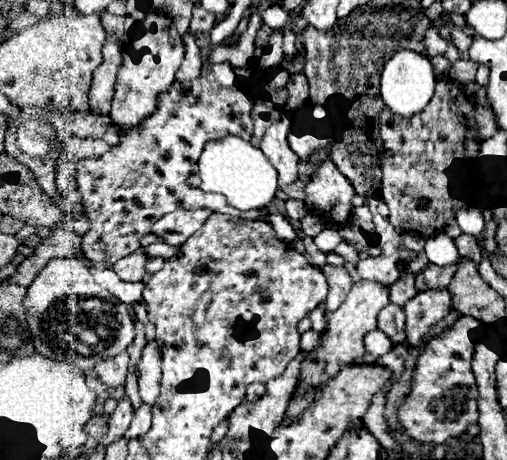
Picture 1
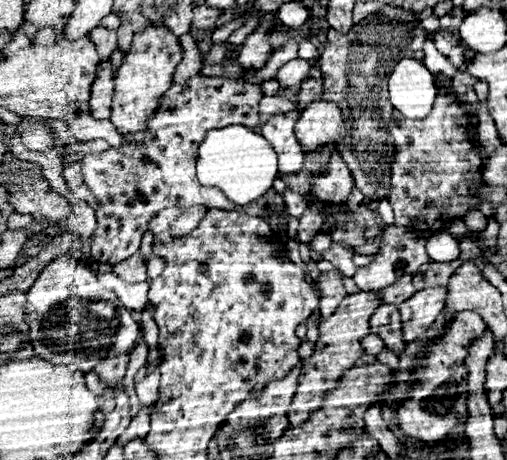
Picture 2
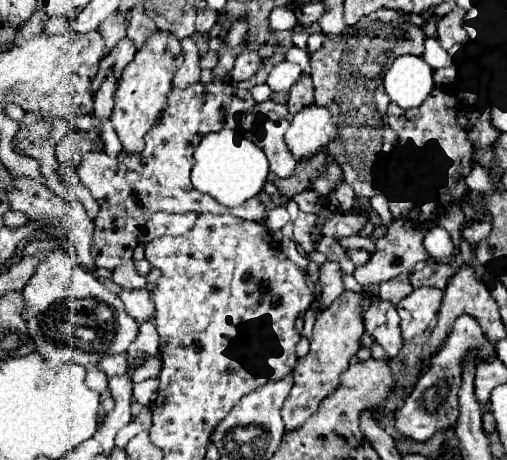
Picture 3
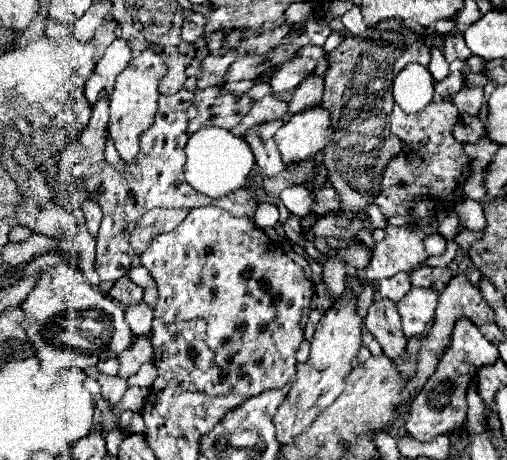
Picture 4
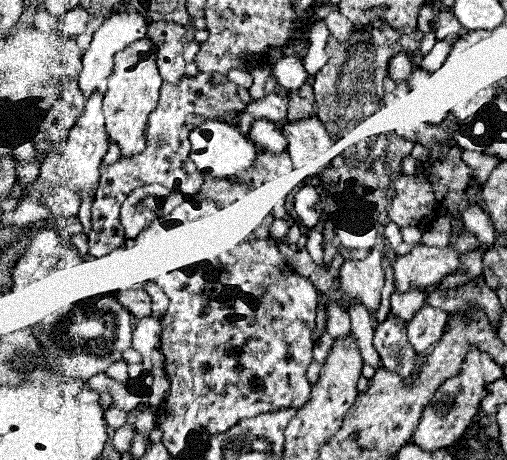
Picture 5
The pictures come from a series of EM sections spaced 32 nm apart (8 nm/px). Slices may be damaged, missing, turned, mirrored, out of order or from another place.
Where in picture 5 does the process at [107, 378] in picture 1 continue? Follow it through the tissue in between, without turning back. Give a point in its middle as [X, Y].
[119, 371]

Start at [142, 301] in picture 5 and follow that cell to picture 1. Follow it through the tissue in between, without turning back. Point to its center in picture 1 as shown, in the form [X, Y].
[131, 268]

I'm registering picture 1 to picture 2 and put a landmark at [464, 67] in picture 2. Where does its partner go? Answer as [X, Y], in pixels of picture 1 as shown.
[466, 54]

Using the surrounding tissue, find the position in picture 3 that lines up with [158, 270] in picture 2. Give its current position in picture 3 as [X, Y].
[157, 276]

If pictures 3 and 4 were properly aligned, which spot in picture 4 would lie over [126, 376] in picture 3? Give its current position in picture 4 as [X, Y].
[120, 380]

